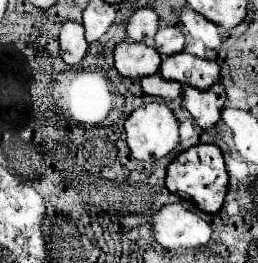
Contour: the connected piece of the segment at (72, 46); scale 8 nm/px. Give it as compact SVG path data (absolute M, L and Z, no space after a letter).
M76 21L64 23L58 39L60 39L60 49L62 49L62 59L68 65L78 65L88 51L88 41L84 39L82 23L76 23Z

